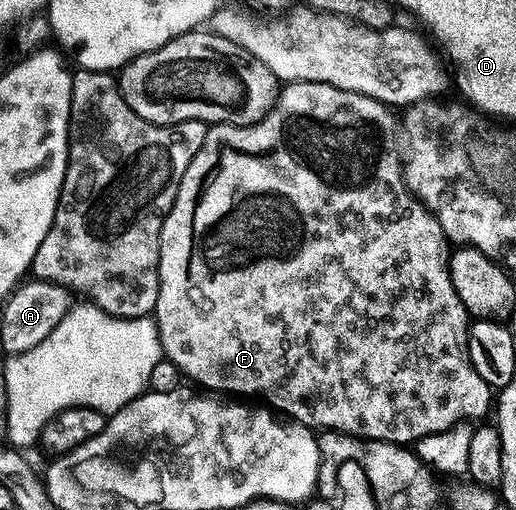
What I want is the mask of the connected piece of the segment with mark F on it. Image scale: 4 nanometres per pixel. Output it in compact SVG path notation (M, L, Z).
M289 82L280 89L275 105L261 121L248 126L234 126L224 122L208 125L207 135L197 152L197 156L193 156L193 160L189 160L189 168L185 168L185 176L181 176L181 184L177 188L173 208L169 208L169 212L163 217L161 236L159 237L159 291L157 292L157 304L153 311L153 317L161 340L163 358L175 365L184 379L192 378L196 382L196 384L194 383L196 387L207 392L222 392L227 396L246 396L251 400L262 400L272 411L299 422L302 426L310 426L316 432L336 430L338 434L351 434L354 438L373 442L414 444L430 434L440 434L460 424L471 424L476 420L486 419L483 417L490 410L492 413L493 388L489 384L485 384L485 380L481 380L481 376L477 376L477 368L473 368L473 364L469 360L469 352L467 351L469 315L465 304L461 304L461 296L457 296L457 292L453 288L453 280L449 276L449 240L443 234L438 220L407 187L405 158L402 153L399 155L401 122L397 114L395 118L395 114L396 111L392 107L364 94L333 88L329 84Z

